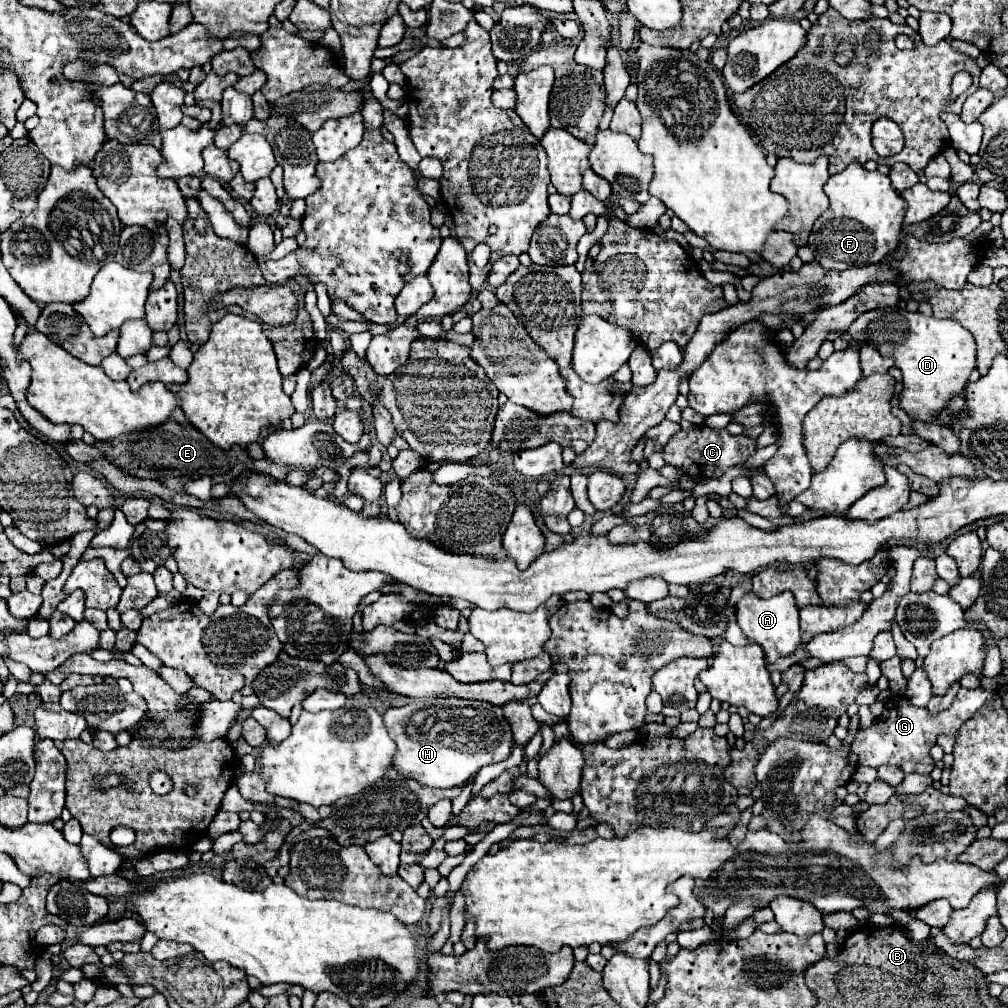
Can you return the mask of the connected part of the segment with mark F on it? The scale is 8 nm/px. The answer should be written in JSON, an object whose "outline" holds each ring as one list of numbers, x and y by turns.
{"outline":[[852,162,850,166,846,166,846,170,828,178,824,192,830,198,830,206,816,220,816,224,810,232,810,240,808,240,808,246,814,252,814,260,824,270,846,270,850,266,870,266,870,264,880,262,886,254,890,254,892,250,898,248,902,222,904,222,904,214,906,214,908,206,902,200,902,196,892,188,888,176,880,174,878,170,868,172,858,162]]}

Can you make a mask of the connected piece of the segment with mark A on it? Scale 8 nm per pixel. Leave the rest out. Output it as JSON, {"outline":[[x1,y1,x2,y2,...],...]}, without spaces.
{"outline":[[748,592,736,604,736,616,738,616,738,626,742,628,748,642,760,644,770,664,776,662,776,658,792,654,796,646,800,644,800,618,798,618,798,608,794,602,794,594,790,592,782,592,768,600,762,600,754,592]]}

